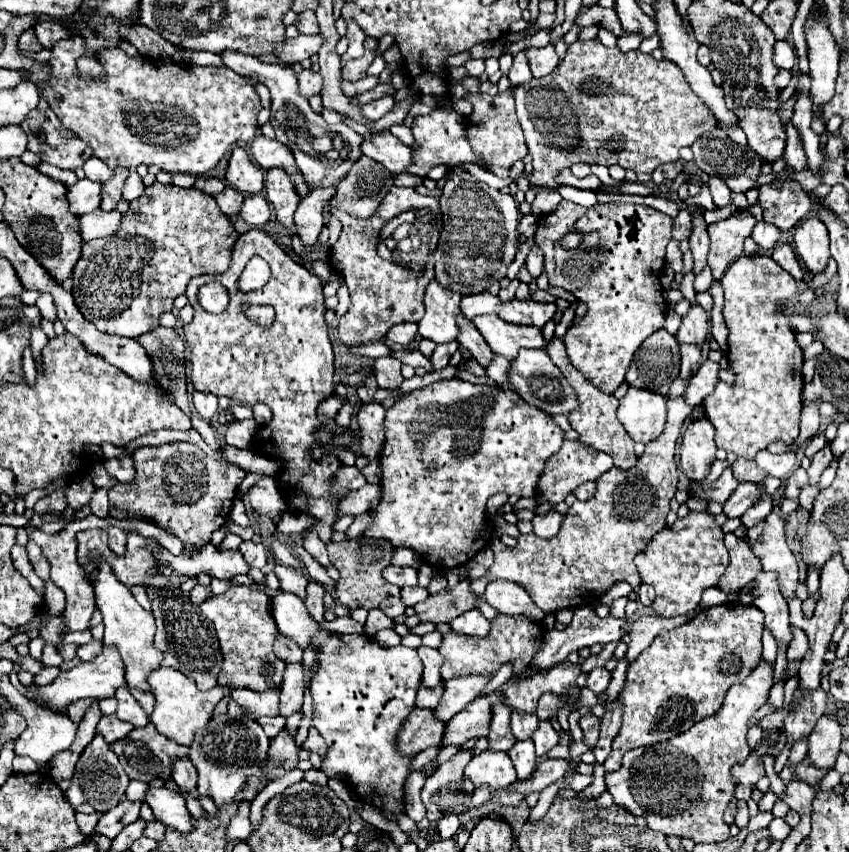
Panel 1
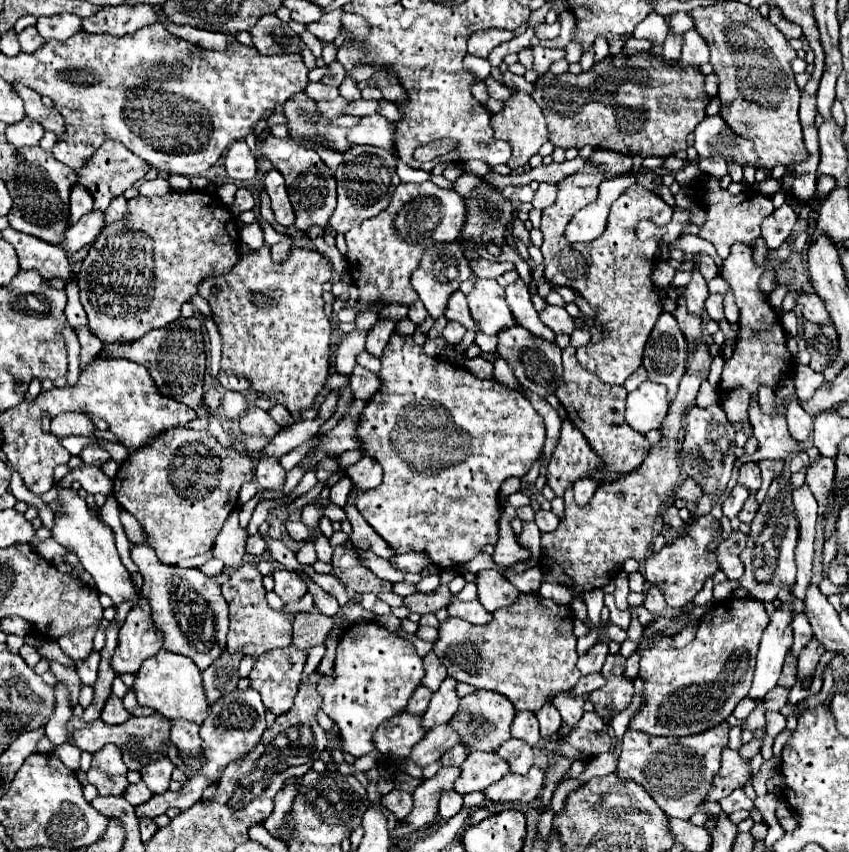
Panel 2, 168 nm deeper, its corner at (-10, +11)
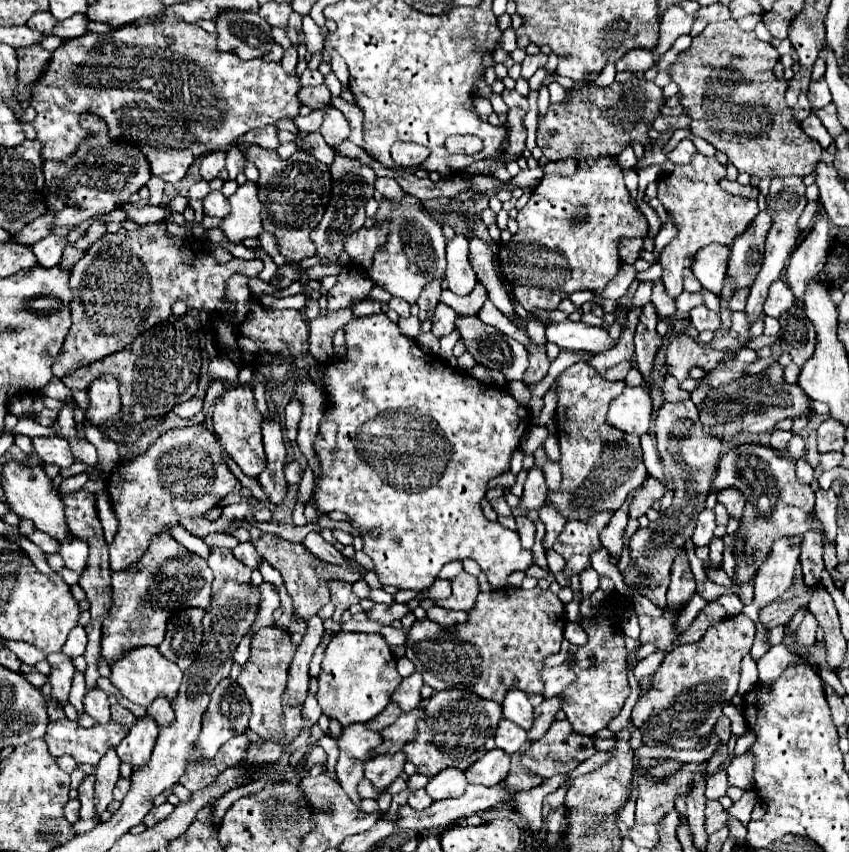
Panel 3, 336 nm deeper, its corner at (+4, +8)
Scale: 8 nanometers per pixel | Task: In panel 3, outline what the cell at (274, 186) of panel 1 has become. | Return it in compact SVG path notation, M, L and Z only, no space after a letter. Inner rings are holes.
M247 182L237 188L229 198L231 212L219 224L219 230L231 244L241 244L245 238L261 234L261 202L257 198L257 186Z

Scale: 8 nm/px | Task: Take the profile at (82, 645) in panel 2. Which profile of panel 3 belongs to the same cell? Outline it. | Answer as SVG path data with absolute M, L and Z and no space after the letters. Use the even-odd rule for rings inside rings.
M55 652L55 654L49 654L47 656L49 664L51 664L51 674L49 674L49 684L51 684L51 700L63 708L67 704L67 698L69 698L69 688L71 688L71 680L73 680L73 674L75 674L75 668L71 664L71 658L61 654L61 652Z

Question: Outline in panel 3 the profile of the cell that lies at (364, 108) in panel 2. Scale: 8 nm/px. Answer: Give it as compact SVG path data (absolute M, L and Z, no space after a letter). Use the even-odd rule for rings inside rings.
M313 110L309 116L297 116L293 124L297 126L297 132L317 132L323 122L323 110Z

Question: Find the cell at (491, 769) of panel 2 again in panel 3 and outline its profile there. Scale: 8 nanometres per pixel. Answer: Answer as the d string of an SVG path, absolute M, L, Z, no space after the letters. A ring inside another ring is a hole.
M445 768L445 772L439 772L437 776L433 776L427 786L425 792L429 792L429 796L433 800L445 800L445 798L457 798L461 796L461 792L465 790L467 780L463 770L457 768Z

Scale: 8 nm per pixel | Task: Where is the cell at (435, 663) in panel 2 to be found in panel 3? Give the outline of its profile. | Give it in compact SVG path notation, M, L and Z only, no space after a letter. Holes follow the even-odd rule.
M415 672L413 676L405 678L405 680L399 684L399 688L397 688L397 690L393 692L393 696L391 696L391 702L397 704L403 712L409 712L409 710L417 708L417 704L419 704L419 700L421 700L421 694L419 694L421 686L423 686L421 674Z

